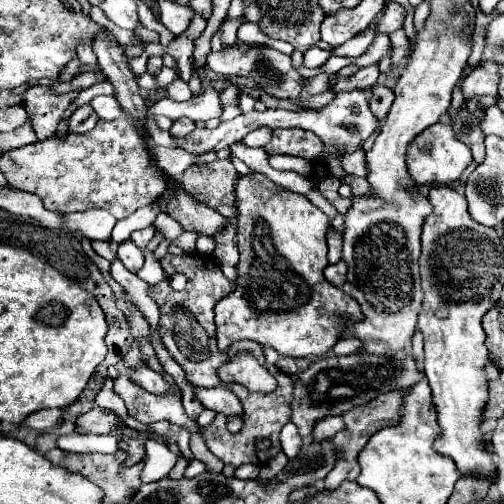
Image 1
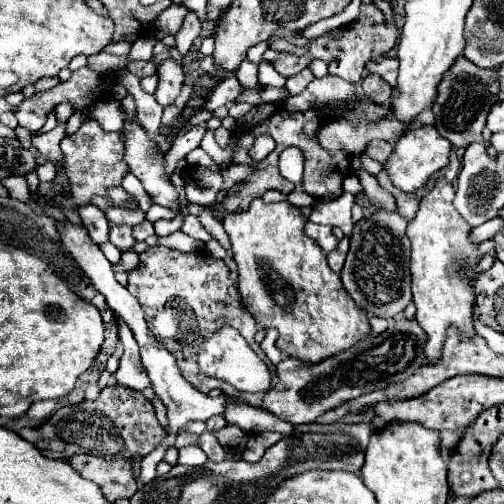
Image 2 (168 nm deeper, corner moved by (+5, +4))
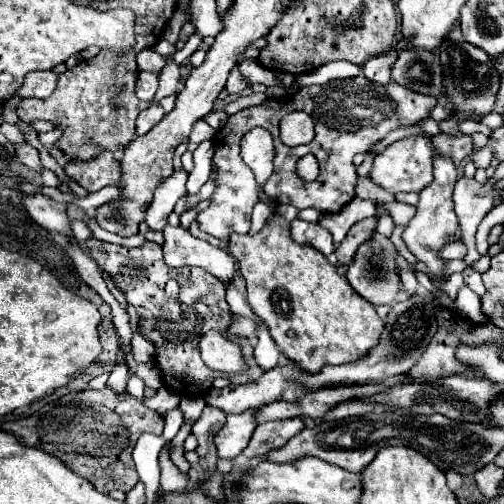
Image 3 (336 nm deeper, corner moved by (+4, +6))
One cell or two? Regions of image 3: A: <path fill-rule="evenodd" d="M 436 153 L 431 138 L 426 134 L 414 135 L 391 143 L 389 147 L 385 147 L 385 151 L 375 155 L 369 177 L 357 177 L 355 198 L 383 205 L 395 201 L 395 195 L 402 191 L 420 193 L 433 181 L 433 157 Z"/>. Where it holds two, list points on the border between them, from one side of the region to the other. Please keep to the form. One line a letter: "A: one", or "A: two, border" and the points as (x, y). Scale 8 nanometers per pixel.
A: two, border (368, 178), (381, 187), (394, 195)

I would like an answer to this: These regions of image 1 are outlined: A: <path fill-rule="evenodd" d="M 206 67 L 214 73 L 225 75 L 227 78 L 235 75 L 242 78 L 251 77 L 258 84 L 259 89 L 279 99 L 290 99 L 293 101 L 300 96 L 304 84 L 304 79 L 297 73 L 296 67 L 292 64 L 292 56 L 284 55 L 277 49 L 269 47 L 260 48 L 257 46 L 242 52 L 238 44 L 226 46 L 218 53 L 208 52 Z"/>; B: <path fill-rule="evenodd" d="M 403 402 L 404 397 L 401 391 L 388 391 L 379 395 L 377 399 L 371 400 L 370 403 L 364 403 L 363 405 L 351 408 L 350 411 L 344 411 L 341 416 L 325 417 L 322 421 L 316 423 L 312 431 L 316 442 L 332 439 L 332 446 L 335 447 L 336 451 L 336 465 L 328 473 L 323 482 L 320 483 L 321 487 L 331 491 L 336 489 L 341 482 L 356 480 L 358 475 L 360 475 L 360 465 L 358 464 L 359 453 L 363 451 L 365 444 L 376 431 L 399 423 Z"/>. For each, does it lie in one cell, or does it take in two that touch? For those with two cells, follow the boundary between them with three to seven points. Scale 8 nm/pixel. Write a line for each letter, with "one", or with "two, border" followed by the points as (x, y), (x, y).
A: one
B: two, border (341, 416), (344, 426), (331, 438)

